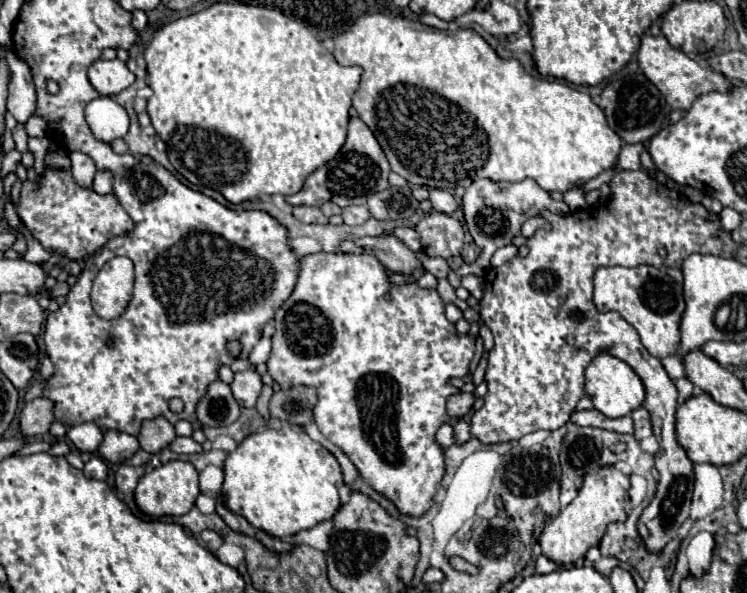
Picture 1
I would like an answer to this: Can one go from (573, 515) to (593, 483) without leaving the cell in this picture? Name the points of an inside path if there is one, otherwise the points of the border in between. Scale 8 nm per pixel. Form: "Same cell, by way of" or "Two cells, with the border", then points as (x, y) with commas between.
Same cell, by way of (593, 504)

